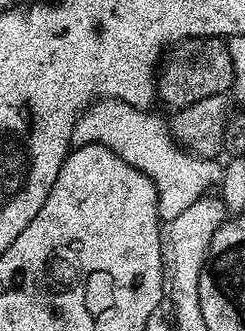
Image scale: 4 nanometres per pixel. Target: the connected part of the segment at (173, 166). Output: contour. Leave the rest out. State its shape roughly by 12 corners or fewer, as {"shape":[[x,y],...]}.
{"shape":[[114,97],[77,119],[73,141],[106,145],[157,184],[173,221],[223,172],[175,143],[167,121]]}

